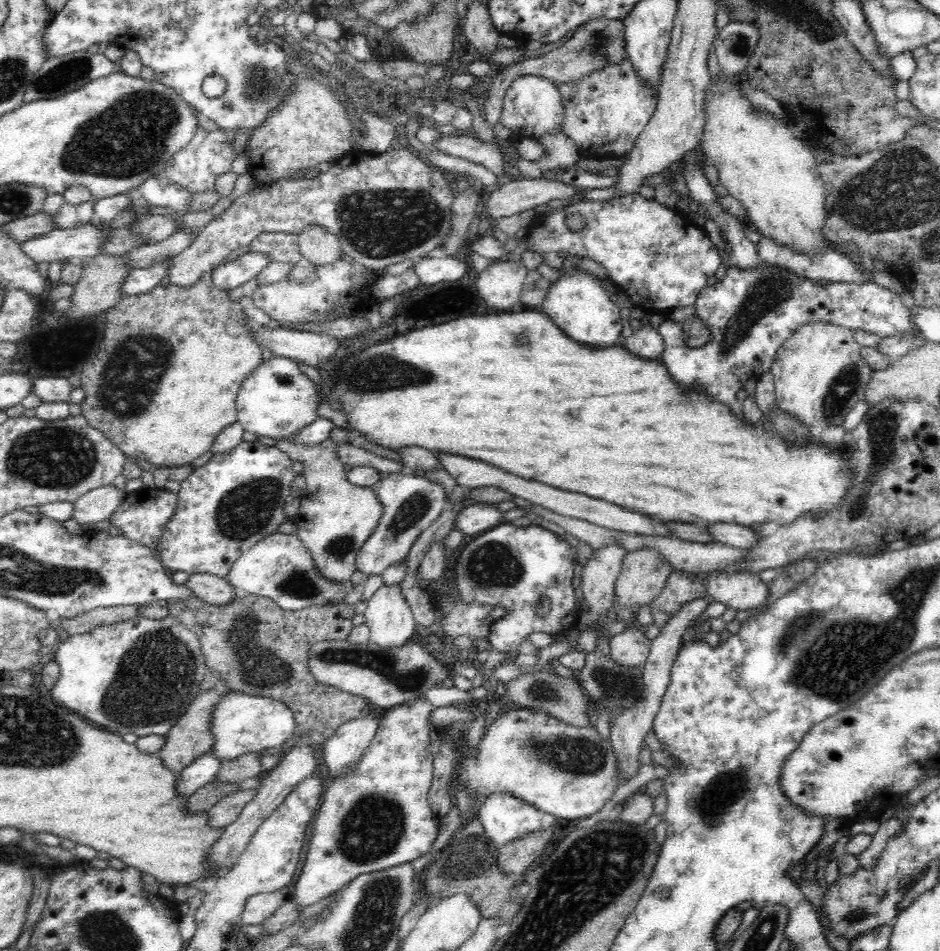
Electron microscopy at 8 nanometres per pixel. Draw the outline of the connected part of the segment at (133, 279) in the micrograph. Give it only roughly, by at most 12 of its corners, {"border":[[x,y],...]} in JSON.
{"border":[[172,257],[131,269],[122,297],[145,293],[166,276]]}

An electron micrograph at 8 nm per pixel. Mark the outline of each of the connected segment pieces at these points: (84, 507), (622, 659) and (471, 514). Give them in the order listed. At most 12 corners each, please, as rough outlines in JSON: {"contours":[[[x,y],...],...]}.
{"contours":[[[94,488],[73,502],[72,519],[110,519],[127,493]],[[633,626],[609,640],[611,658],[642,668],[651,640]],[[491,503],[460,512],[454,530],[478,536],[503,524],[504,512]]]}

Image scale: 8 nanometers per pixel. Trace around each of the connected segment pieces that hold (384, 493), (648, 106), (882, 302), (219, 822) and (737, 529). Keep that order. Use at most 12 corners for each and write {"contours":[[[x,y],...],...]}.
{"contours":[[[385,475],[384,513],[356,556],[382,576],[447,506],[425,476]],[[627,58],[554,85],[582,157],[623,159],[657,107]],[[758,260],[695,302],[712,338],[666,318],[662,362],[742,414],[801,324],[918,331],[875,281],[814,283]],[[258,787],[222,797],[207,813],[208,824],[224,830]],[[733,523],[703,526],[712,540],[740,550],[760,542],[751,528]]]}

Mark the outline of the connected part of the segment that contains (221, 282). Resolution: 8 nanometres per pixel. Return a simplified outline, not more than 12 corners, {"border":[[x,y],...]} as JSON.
{"border":[[250,251],[222,262],[212,284],[232,290],[262,272],[266,253]]}

